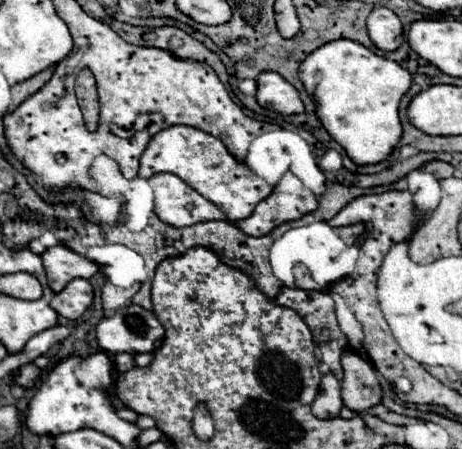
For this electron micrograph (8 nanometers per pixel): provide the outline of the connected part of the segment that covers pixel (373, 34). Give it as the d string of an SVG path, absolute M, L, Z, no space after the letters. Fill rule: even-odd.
M375 7L367 17L367 31L375 47L395 51L403 43L403 27L399 17L387 7Z

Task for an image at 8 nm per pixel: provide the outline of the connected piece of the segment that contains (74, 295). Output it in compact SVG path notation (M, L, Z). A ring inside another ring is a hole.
M73 279L61 293L53 295L51 299L51 307L67 319L79 319L91 303L93 287L87 279Z

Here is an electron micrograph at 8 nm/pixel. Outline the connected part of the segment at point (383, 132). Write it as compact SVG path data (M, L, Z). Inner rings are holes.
M339 39L319 47L307 55L299 69L299 79L303 83L317 83L313 93L317 117L327 133L347 151L349 159L357 165L387 159L401 139L397 109L401 97L411 87L409 71L351 39Z

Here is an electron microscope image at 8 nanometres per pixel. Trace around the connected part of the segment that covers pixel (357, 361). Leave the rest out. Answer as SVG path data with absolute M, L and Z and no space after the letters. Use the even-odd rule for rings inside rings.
M349 347L341 353L341 365L345 371L345 377L341 381L343 405L349 407L353 413L363 413L379 405L383 399L383 391L371 361Z

